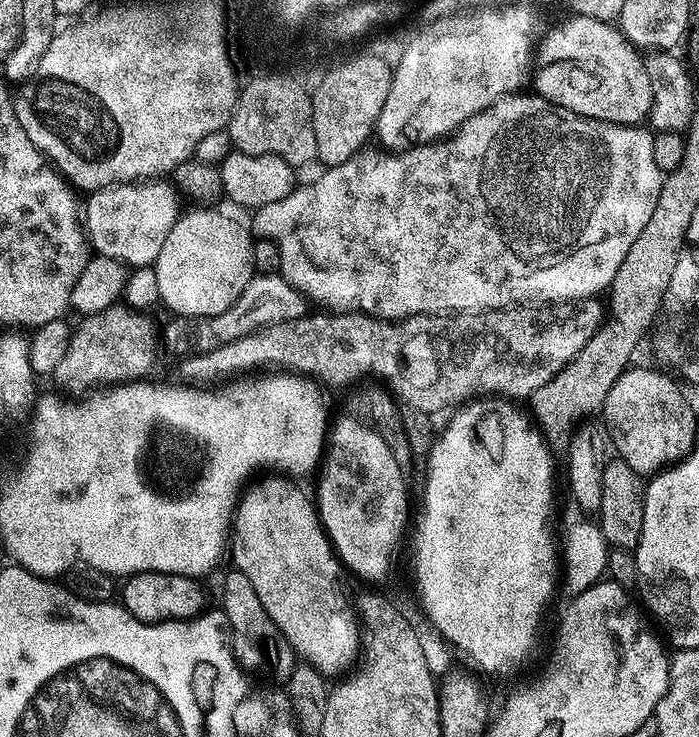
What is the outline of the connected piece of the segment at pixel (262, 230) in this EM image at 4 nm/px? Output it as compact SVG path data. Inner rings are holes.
M513 94L513 95L510 95L510 96L505 96L505 97L504 97L504 99L503 99L503 100L495 100L495 102L494 102L494 103L493 103L493 104L491 104L491 105L490 105L490 107L489 107L489 108L487 108L487 109L486 109L486 110L482 110L482 111L481 111L481 112L479 112L479 113L478 113L478 114L476 114L476 115L475 115L475 116L474 116L474 118L472 118L472 119L470 119L470 120L468 120L468 121L467 121L467 122L466 122L466 123L464 123L464 125L463 125L463 127L461 127L461 128L460 128L460 129L459 129L459 130L458 130L458 133L457 133L457 134L456 134L456 135L455 135L455 136L454 136L454 137L453 137L453 138L450 138L450 139L447 139L447 140L444 140L444 141L441 141L441 142L433 142L433 143L431 143L431 144L422 144L422 145L419 145L419 146L414 146L414 147L411 147L411 148L410 148L410 149L409 149L409 150L406 150L406 151L403 151L403 152L402 152L402 153L401 153L401 154L384 154L384 155L388 155L388 156L364 156L364 155L365 155L365 154L357 154L357 155L355 155L355 156L353 156L353 157L352 157L352 159L350 159L350 160L347 160L347 161L346 161L346 162L342 162L342 163L341 163L341 164L339 164L339 165L338 165L338 166L334 166L334 167L333 167L333 168L329 168L329 167L325 167L325 168L324 168L324 169L323 169L323 171L324 171L324 173L322 173L322 174L321 174L321 176L320 176L320 177L318 177L318 178L317 178L317 180L316 180L316 181L314 181L314 182L313 182L313 184L304 184L304 183L301 183L301 184L300 184L300 185L299 185L299 186L298 186L298 187L297 187L297 188L296 188L296 189L295 189L295 190L294 190L294 191L293 191L293 192L291 192L291 194L290 194L290 195L289 195L289 196L287 196L287 197L286 197L286 198L282 198L282 202L270 202L270 206L262 206L262 207L261 207L261 208L257 208L257 209L255 209L255 212L254 212L254 215L253 215L253 216L256 216L256 217L254 217L254 218L253 218L253 220L252 220L252 222L251 222L251 221L250 221L250 224L251 224L251 227L252 227L252 228L253 228L253 229L254 229L254 232L255 232L255 235L256 235L256 236L257 236L257 237L260 237L260 238L263 238L263 239L265 239L265 240L273 240L273 241L275 241L275 243L276 243L276 245L277 245L277 246L278 246L278 247L279 247L279 250L280 250L280 266L279 266L279 269L278 269L278 272L279 272L279 275L281 275L281 276L283 276L283 277L284 277L284 279L286 279L286 280L289 280L289 282L291 282L291 284L293 284L293 285L294 285L294 286L295 286L295 287L296 287L296 288L297 288L297 289L299 289L299 291L300 291L300 292L302 292L302 293L304 293L304 295L305 295L305 296L307 296L307 297L308 297L308 298L309 298L309 299L310 299L310 300L311 300L311 301L314 301L314 302L315 302L315 303L316 303L316 300L317 300L317 302L318 302L318 303L320 303L320 304L329 304L329 306L330 306L330 307L332 307L332 308L329 308L329 309L332 309L332 310L351 310L351 311L354 311L354 312L364 312L364 313L365 313L365 314L366 314L366 315L368 315L368 316L376 316L376 317L377 317L377 318L378 318L378 319L380 319L380 320L395 320L395 321L398 321L398 320L404 320L404 319L405 319L405 318L406 318L406 317L407 317L407 316L439 316L439 315L441 315L441 314L455 314L455 313L458 313L458 312L491 312L491 311L492 311L492 309L494 309L494 308L495 308L495 306L497 306L497 305L498 305L498 304L506 304L506 303L512 303L512 300L529 300L529 299L534 299L534 300L538 300L538 301L539 301L539 302L541 302L541 303L542 303L542 304L544 304L544 305L552 305L552 304L556 304L556 303L558 303L558 302L562 302L562 301L563 301L563 300L566 300L566 301L569 301L569 302L583 302L583 301L586 301L586 300L590 300L590 299L593 299L593 298L596 298L596 297L599 297L599 296L600 296L600 295L601 295L601 294L600 294L600 293L599 293L599 292L602 292L602 294L604 294L604 293L607 293L607 292L608 292L608 291L609 291L609 288L610 288L610 286L611 286L611 284L612 284L612 280L613 280L613 278L615 278L615 275L616 275L616 273L617 273L617 272L618 272L618 268L619 268L619 267L620 267L620 265L622 265L622 260L623 260L623 259L625 259L625 258L626 258L626 254L628 254L628 253L629 253L629 251L630 251L630 246L633 246L633 245L634 245L634 242L636 242L636 241L637 241L637 239L638 239L638 236L639 236L639 234L640 234L640 233L642 233L642 232L643 232L643 230L645 230L645 229L646 229L646 224L647 224L647 222L649 222L649 221L650 221L650 218L651 218L651 217L653 217L653 216L654 216L654 210L655 210L655 207L656 207L656 206L658 206L658 202L659 202L659 196L660 196L660 195L661 195L661 194L662 194L662 188L663 188L663 186L664 186L664 182L665 182L665 179L666 179L666 176L665 176L665 173L663 173L663 172L661 172L661 170L660 170L660 167L659 167L659 166L658 166L658 162L654 162L654 136L653 136L653 133L652 133L652 132L651 132L651 131L650 131L650 132L649 132L649 133L648 133L648 132L647 132L647 130L646 130L646 129L647 129L647 127L644 127L644 126L629 126L629 125L627 125L627 124L611 124L611 123L610 123L610 122L602 122L602 121L601 121L601 120L595 120L595 119L594 119L594 118L586 118L586 117L585 117L585 116L583 116L583 115L582 115L582 114L574 114L574 110L566 110L566 109L565 109L565 108L563 108L563 107L562 107L562 106L558 106L558 105L557 105L557 104L551 104L551 103L550 103L550 102L549 102L549 101L548 101L548 100L545 100L545 99L544 99L544 97L543 97L543 96L541 96L541 95L539 95L539 94L531 94L531 95L532 95L532 96L524 96L524 95L525 95L525 94Z

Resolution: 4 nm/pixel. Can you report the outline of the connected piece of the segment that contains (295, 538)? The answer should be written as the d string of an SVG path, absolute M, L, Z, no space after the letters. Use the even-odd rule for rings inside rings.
M283 475L268 476L257 484L249 483L239 497L236 511L230 521L230 556L235 571L246 574L254 586L254 594L266 606L266 614L274 618L274 626L282 630L286 642L296 651L301 661L309 662L325 677L336 678L347 673L356 662L359 651L359 629L350 596L340 585L342 564L332 542L320 522L320 513L313 497L295 484L295 479Z

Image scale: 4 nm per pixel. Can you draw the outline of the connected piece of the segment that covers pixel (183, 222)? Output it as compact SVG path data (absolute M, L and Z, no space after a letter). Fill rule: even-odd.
M198 208L196 212L185 213L177 220L163 243L162 250L153 265L161 305L166 306L172 314L188 319L218 316L227 311L241 296L256 272L253 246L255 239L251 229L220 213L214 208Z

